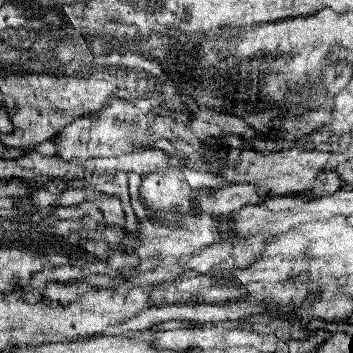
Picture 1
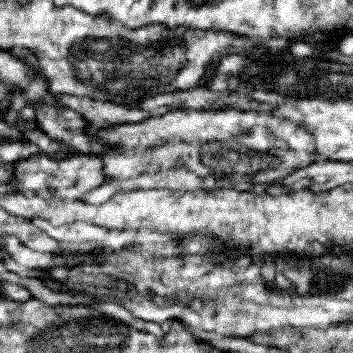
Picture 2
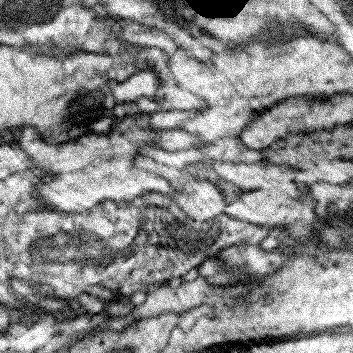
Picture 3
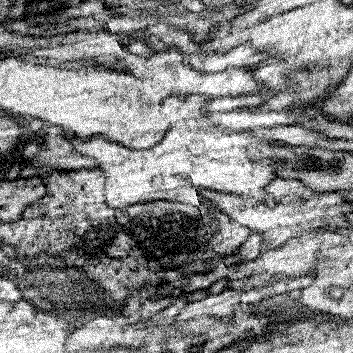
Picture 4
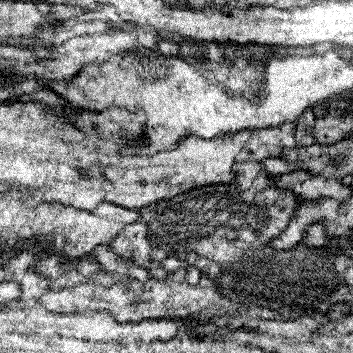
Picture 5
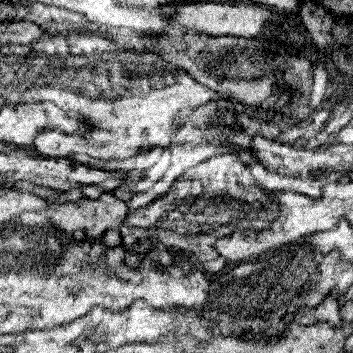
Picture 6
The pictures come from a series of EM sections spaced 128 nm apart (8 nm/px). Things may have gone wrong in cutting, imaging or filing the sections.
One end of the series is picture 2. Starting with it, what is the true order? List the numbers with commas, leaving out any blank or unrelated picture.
2, 1, 6, 5, 4, 3

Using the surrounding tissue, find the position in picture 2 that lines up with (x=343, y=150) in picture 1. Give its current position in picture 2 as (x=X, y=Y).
(x=13, y=132)

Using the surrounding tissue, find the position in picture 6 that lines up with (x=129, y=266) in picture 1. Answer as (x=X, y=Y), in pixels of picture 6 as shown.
(x=137, y=275)

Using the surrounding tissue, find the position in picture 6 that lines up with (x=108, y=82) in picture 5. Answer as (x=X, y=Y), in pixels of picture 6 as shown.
(x=107, y=89)

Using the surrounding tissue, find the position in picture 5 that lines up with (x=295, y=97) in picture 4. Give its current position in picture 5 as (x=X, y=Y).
(x=56, y=106)

